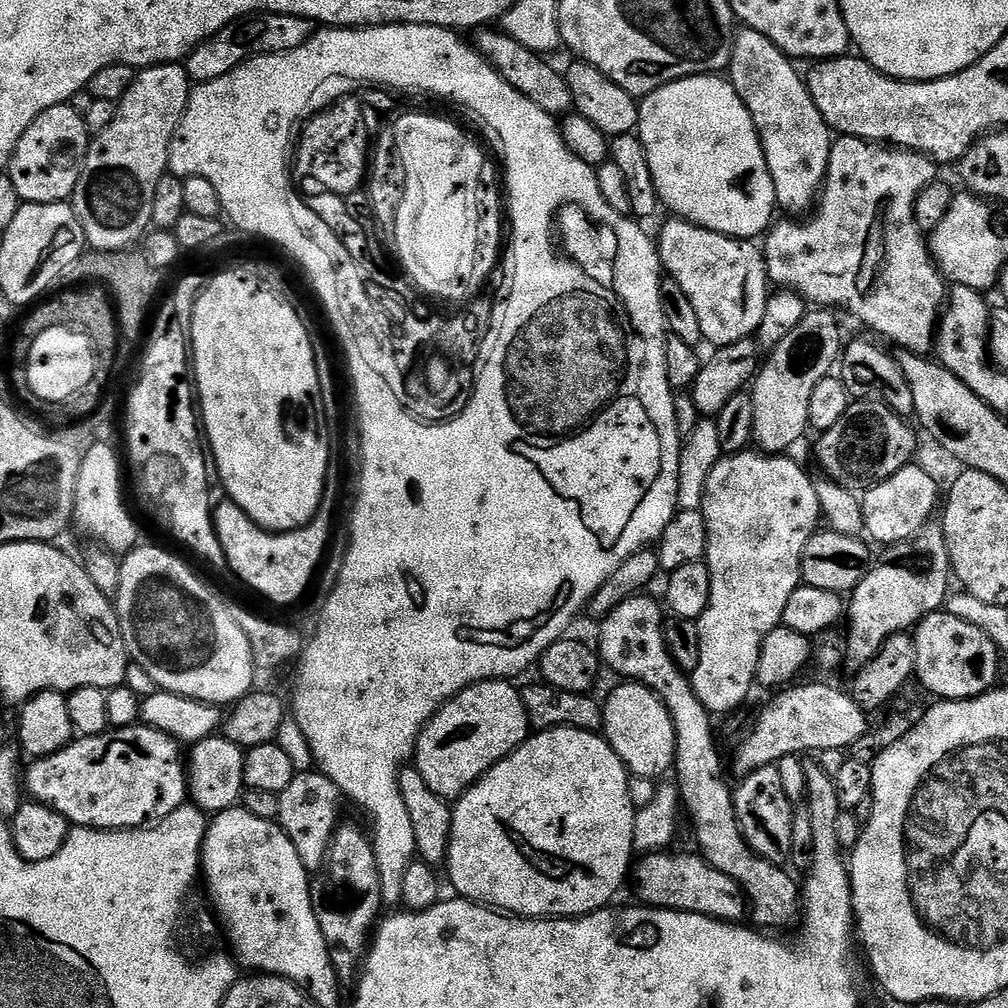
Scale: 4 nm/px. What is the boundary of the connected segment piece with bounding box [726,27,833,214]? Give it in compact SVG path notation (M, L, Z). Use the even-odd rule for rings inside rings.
M741 27L732 42L732 60L726 69L738 98L742 98L746 110L750 110L750 118L754 118L766 166L770 170L770 178L774 178L777 205L783 211L785 208L788 211L785 213L788 214L800 214L796 212L804 211L807 213L817 203L828 173L833 141L832 131L822 118L821 111L814 105L803 75L801 73L799 75L794 67L795 63L784 52L778 50L778 46L770 42L770 38L758 34L758 30L753 28Z

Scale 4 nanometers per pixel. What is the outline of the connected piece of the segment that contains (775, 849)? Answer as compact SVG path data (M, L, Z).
M767 764L743 777L735 785L732 801L736 807L736 817L740 823L746 842L762 858L784 866L789 863L792 854L792 814L794 802L782 787L782 774L779 767Z

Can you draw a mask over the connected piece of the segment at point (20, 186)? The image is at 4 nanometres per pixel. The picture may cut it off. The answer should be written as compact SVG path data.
M71 103L59 104L34 118L34 122L22 134L18 146L12 155L12 163L8 165L7 175L12 177L14 190L18 190L21 201L30 204L59 204L67 201L76 188L80 177L80 167L84 165L84 158L88 155L90 133L84 125L83 115L72 109Z

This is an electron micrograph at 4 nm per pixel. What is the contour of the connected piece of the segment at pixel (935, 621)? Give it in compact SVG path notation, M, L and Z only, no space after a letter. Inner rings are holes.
M947 610L932 612L914 629L915 679L940 700L969 700L991 692L1000 676L1001 649L978 627Z

